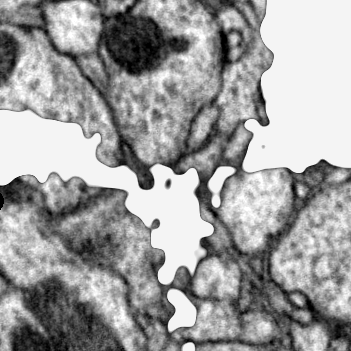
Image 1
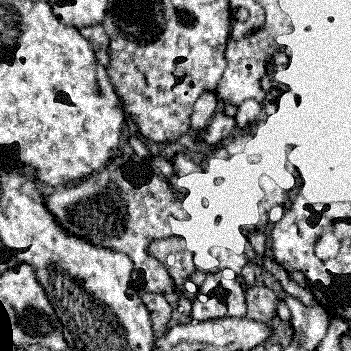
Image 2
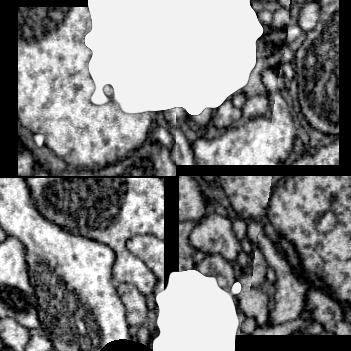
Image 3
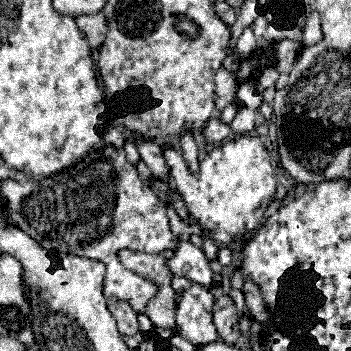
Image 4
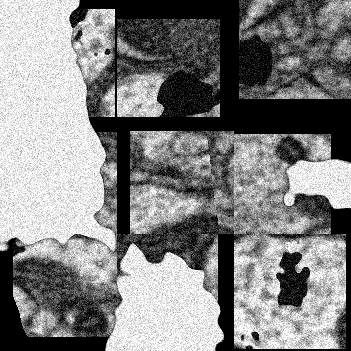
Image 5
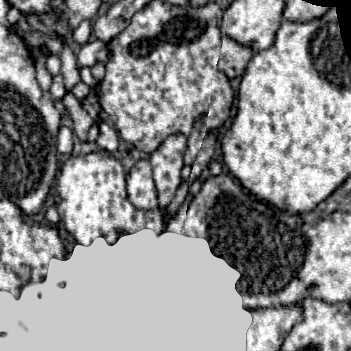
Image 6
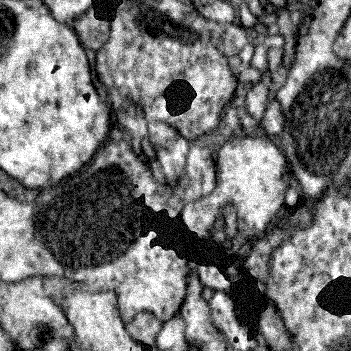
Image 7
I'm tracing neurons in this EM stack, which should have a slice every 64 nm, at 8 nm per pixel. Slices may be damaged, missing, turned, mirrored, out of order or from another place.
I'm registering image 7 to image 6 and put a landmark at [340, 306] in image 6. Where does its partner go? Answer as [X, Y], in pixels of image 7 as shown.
[4, 285]

